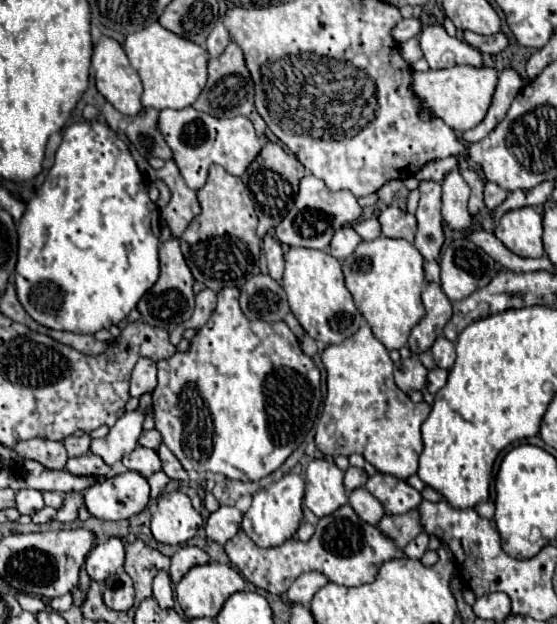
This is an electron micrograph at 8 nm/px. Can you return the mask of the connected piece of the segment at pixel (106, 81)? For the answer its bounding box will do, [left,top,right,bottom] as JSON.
[93,37,143,117]

